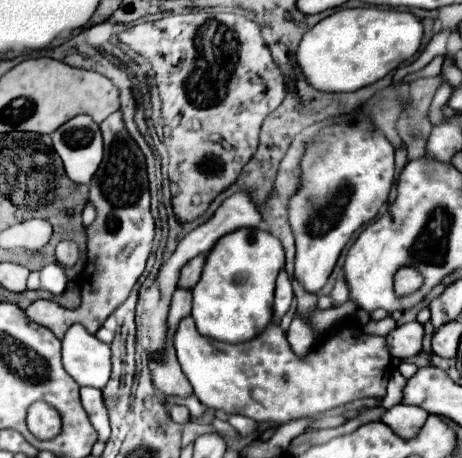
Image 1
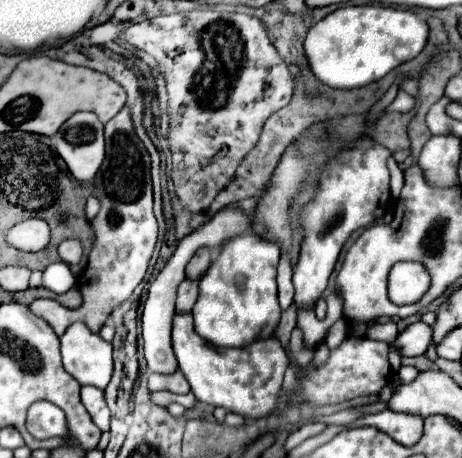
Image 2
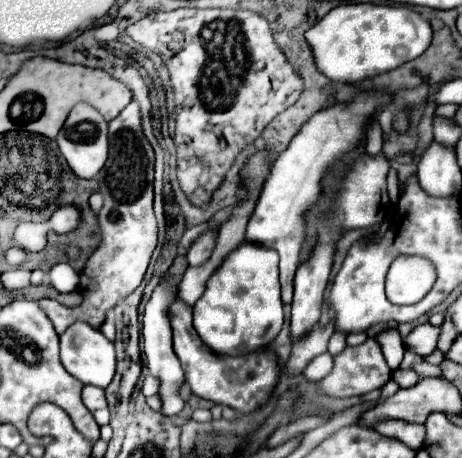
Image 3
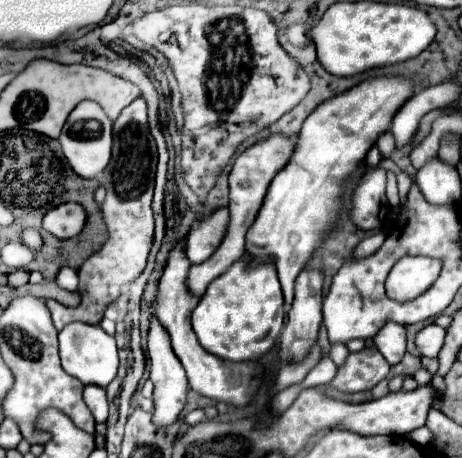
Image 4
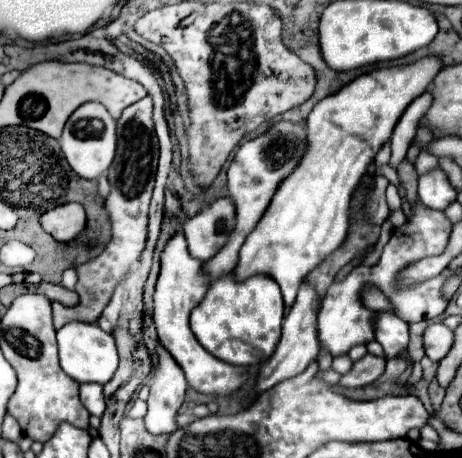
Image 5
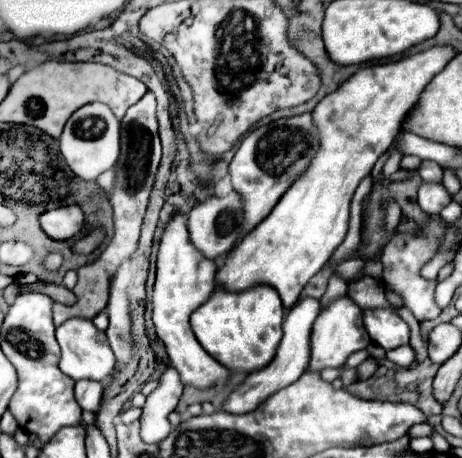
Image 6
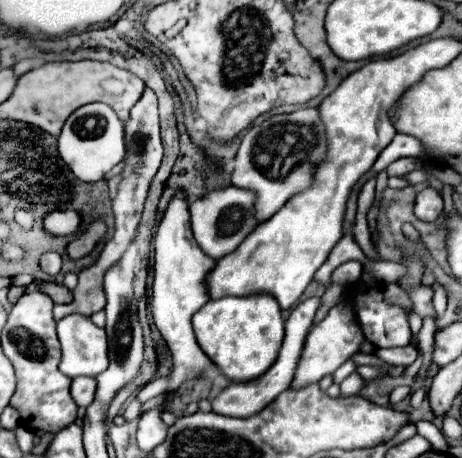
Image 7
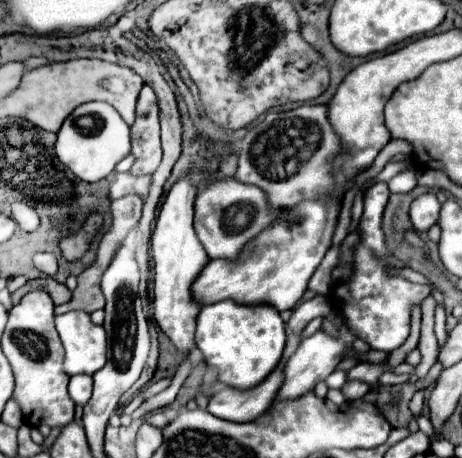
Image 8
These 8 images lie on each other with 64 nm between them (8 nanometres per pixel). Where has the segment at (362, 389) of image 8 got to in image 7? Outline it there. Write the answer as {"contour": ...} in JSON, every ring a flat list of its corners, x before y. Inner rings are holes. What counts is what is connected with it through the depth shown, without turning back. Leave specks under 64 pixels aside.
{"contour":[[352,372,352,374,340,384,340,392,342,392,344,396,358,396,362,388,364,388,364,380,362,380,356,372]]}

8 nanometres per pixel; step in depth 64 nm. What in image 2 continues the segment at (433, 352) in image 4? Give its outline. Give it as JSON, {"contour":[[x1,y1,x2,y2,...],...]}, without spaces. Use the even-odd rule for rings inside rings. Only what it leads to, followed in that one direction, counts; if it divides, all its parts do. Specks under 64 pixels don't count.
{"contour":[[424,322,410,324,402,334,396,336,394,342,402,356,422,356,432,344,432,328]]}

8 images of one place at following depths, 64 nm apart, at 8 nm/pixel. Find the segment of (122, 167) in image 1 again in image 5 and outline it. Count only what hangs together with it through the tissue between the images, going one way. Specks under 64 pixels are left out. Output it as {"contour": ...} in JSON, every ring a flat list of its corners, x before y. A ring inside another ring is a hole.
{"contour":[[146,96,136,104,128,106,118,120,118,150,112,168,106,172,112,184,112,190,106,198,106,208,112,222,112,240,106,244,104,252,94,260,78,268,78,296,80,302,72,308,52,302,54,326,62,328,72,320,96,322,110,302,118,280,138,262,140,252,144,250,146,226,148,226,149,205,154,189,156,169,158,167,158,138,152,122,152,98]]}

